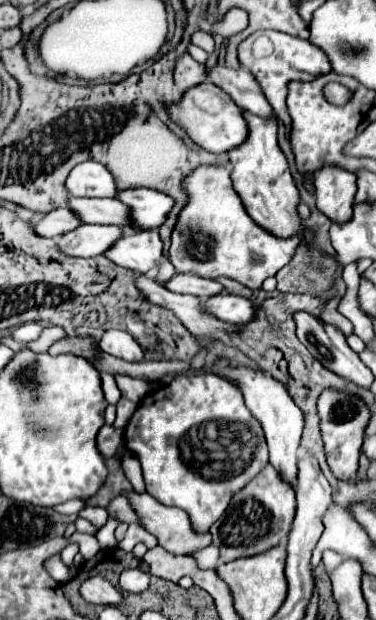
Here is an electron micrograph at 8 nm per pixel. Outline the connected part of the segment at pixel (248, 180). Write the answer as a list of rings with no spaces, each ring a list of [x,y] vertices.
[[[243,110],[243,118],[247,122],[247,138],[241,146],[229,152],[231,180],[235,186],[235,192],[241,196],[241,202],[247,214],[271,234],[281,238],[291,236],[295,232],[303,234],[301,218],[297,216],[297,210],[295,210],[299,202],[299,190],[289,172],[287,158],[277,144],[277,120],[259,118],[255,114],[251,116],[247,114],[247,110]]]

